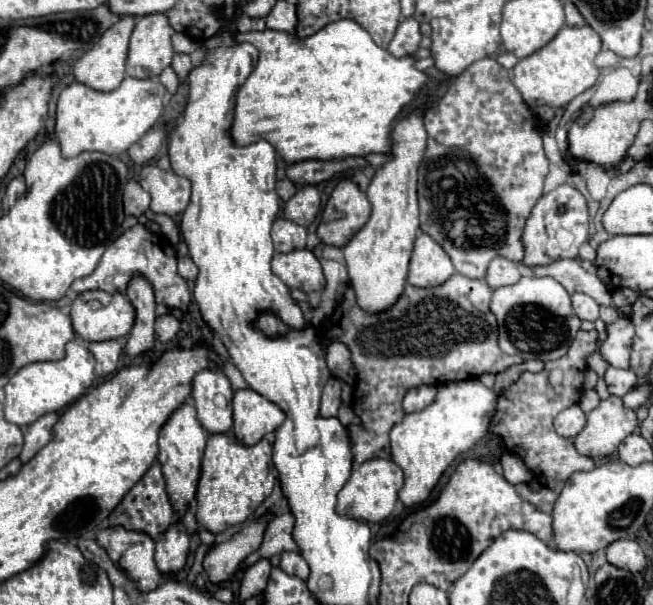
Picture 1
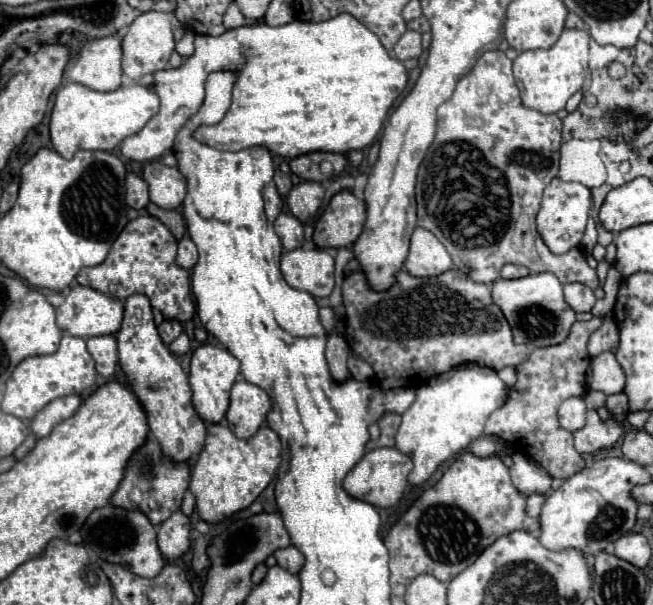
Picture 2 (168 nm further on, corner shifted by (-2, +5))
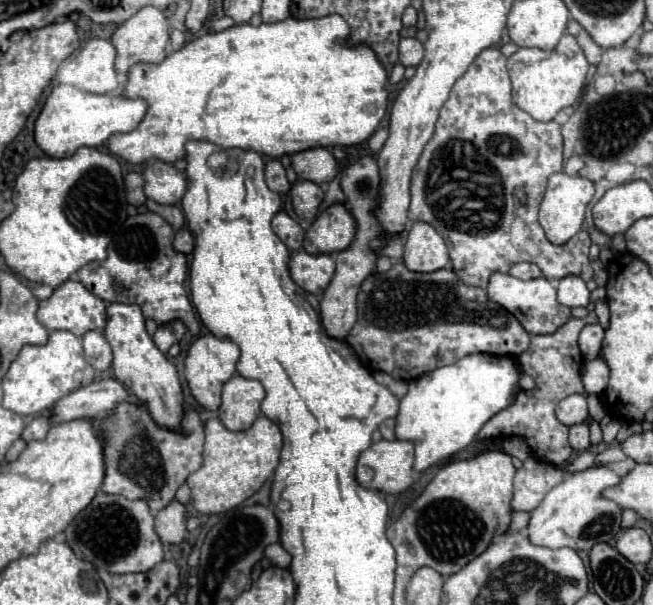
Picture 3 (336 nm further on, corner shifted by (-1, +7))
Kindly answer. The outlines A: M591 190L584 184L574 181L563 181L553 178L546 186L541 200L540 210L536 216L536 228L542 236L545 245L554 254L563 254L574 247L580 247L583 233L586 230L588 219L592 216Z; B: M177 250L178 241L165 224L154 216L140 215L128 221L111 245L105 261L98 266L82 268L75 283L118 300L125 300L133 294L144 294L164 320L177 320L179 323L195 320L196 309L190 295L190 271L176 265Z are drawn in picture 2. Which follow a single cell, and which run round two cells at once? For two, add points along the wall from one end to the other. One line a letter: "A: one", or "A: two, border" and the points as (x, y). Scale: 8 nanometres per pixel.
A: one
B: one

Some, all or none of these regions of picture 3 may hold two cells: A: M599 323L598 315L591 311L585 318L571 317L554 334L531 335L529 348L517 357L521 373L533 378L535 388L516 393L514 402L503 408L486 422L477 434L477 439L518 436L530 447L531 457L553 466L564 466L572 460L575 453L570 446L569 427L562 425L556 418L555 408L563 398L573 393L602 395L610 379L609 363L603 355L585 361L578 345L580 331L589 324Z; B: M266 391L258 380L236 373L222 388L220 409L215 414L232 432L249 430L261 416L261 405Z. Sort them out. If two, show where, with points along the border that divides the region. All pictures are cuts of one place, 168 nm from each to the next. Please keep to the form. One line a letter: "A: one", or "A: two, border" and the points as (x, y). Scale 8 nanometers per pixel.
A: two, border (585, 361), (580, 368), (580, 379), (585, 393)
B: one

